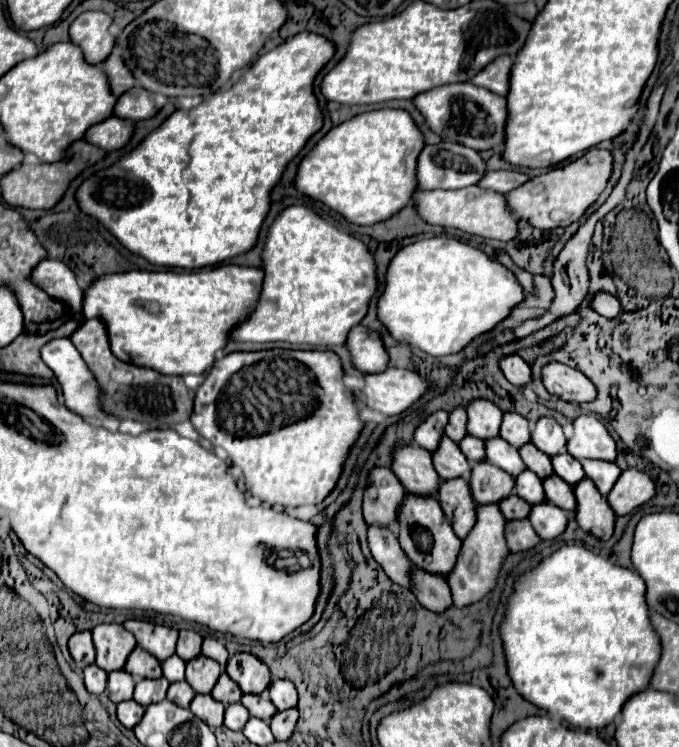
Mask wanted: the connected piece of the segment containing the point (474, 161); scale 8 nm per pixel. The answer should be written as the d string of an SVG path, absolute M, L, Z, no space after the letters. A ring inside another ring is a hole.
M442 141L438 145L426 145L416 161L416 185L420 189L462 189L474 185L486 167L474 149L460 143Z

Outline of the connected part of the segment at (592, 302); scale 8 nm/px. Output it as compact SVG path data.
M596 291L596 293L588 299L588 305L590 305L596 313L600 313L600 315L604 315L604 317L616 317L618 311L620 311L618 299L616 299L612 293L608 293L608 291Z

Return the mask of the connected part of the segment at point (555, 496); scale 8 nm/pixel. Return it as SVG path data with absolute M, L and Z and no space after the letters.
M548 475L542 479L542 487L544 487L544 493L546 497L556 503L558 507L566 509L566 511L572 511L572 503L576 503L572 499L572 487L568 483L564 483L558 475Z

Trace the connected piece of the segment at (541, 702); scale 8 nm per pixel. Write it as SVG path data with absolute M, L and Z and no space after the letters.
M578 545L556 549L516 579L498 631L508 677L520 697L580 731L602 729L620 713L628 695L646 689L660 655L644 603L644 581L632 569L618 567Z

